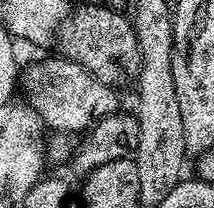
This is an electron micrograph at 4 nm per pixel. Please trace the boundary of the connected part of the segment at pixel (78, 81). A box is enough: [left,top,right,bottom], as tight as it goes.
[24,59,119,134]

